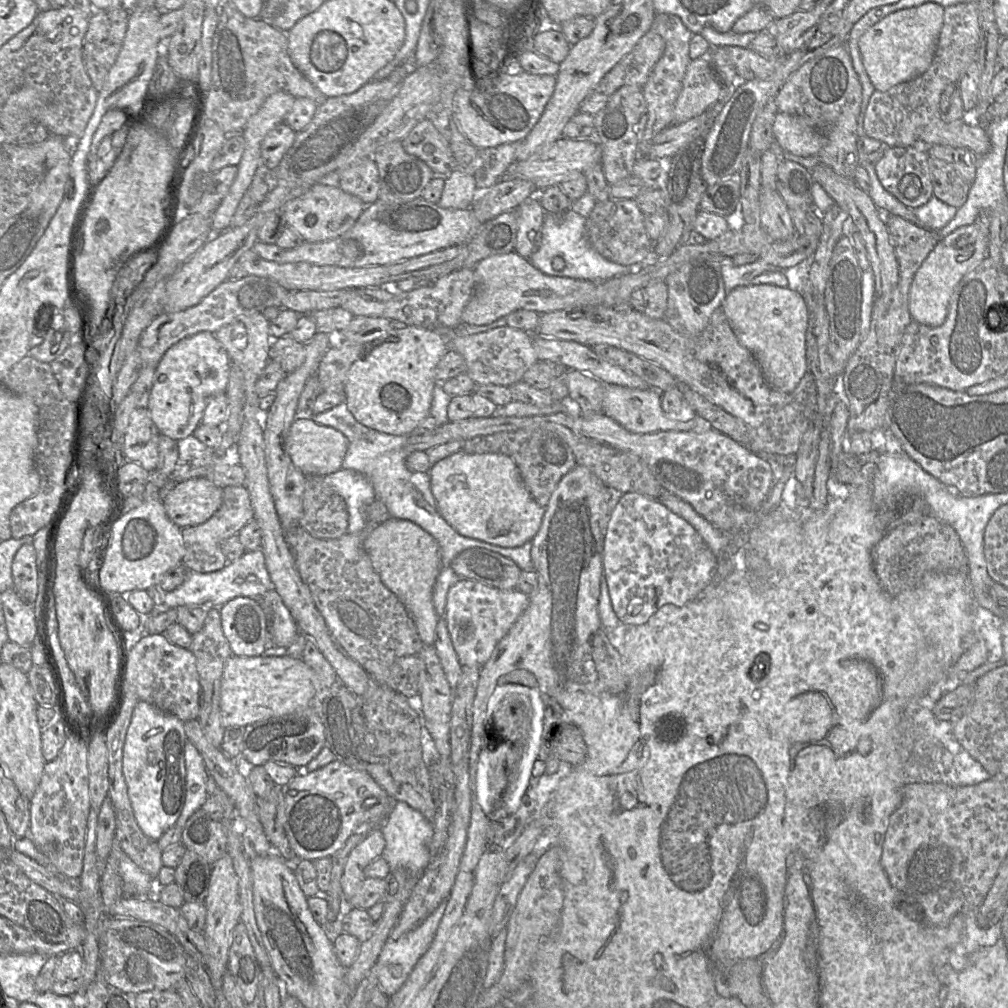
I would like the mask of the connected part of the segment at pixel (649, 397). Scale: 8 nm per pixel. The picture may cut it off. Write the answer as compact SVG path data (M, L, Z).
M606 385L603 396L603 414L619 423L626 430L636 434L649 434L663 431L703 433L712 429L712 425L697 417L683 422L670 418L662 408L662 393L654 388L639 390L619 385Z

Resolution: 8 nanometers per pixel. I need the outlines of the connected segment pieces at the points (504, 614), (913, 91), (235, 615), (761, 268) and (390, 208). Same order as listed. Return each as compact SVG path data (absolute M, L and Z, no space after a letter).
M460 578L448 591L445 620L462 667L482 667L495 647L528 607L530 597L520 590L504 591L465 578Z
M957 3L945 7L943 26L930 67L917 78L899 83L887 91L874 90L865 112L865 135L885 143L889 148L921 144L920 129L940 118L941 94L948 85L959 83L971 62L978 61L979 46L980 26L976 4Z
M237 597L220 608L222 630L232 655L261 656L269 646L267 619L254 598Z
M760 258L754 262L742 265L734 265L733 263L721 264L726 295L738 286L751 285L751 281L763 273L777 270L780 269Z
M423 197L406 203L375 201L365 207L353 227L341 237L321 242L303 241L293 249L257 241L253 250L261 258L276 263L307 262L348 268L370 267L400 262L437 250L466 244L482 226L471 208L452 210L439 207Z

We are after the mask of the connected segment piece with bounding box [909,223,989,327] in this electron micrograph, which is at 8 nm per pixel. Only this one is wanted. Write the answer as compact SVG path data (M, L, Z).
M976 223L959 227L939 240L917 270L910 287L909 310L914 321L930 327L938 327L944 323L955 287L964 275L983 261L988 245L989 235Z

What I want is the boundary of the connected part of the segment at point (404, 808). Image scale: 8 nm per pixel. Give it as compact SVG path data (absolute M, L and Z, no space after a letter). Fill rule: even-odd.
M395 802L388 818L378 828L382 831L386 843L382 858L387 861L392 872L403 868L419 878L431 860L430 844L434 835L433 824L421 812L405 802Z

